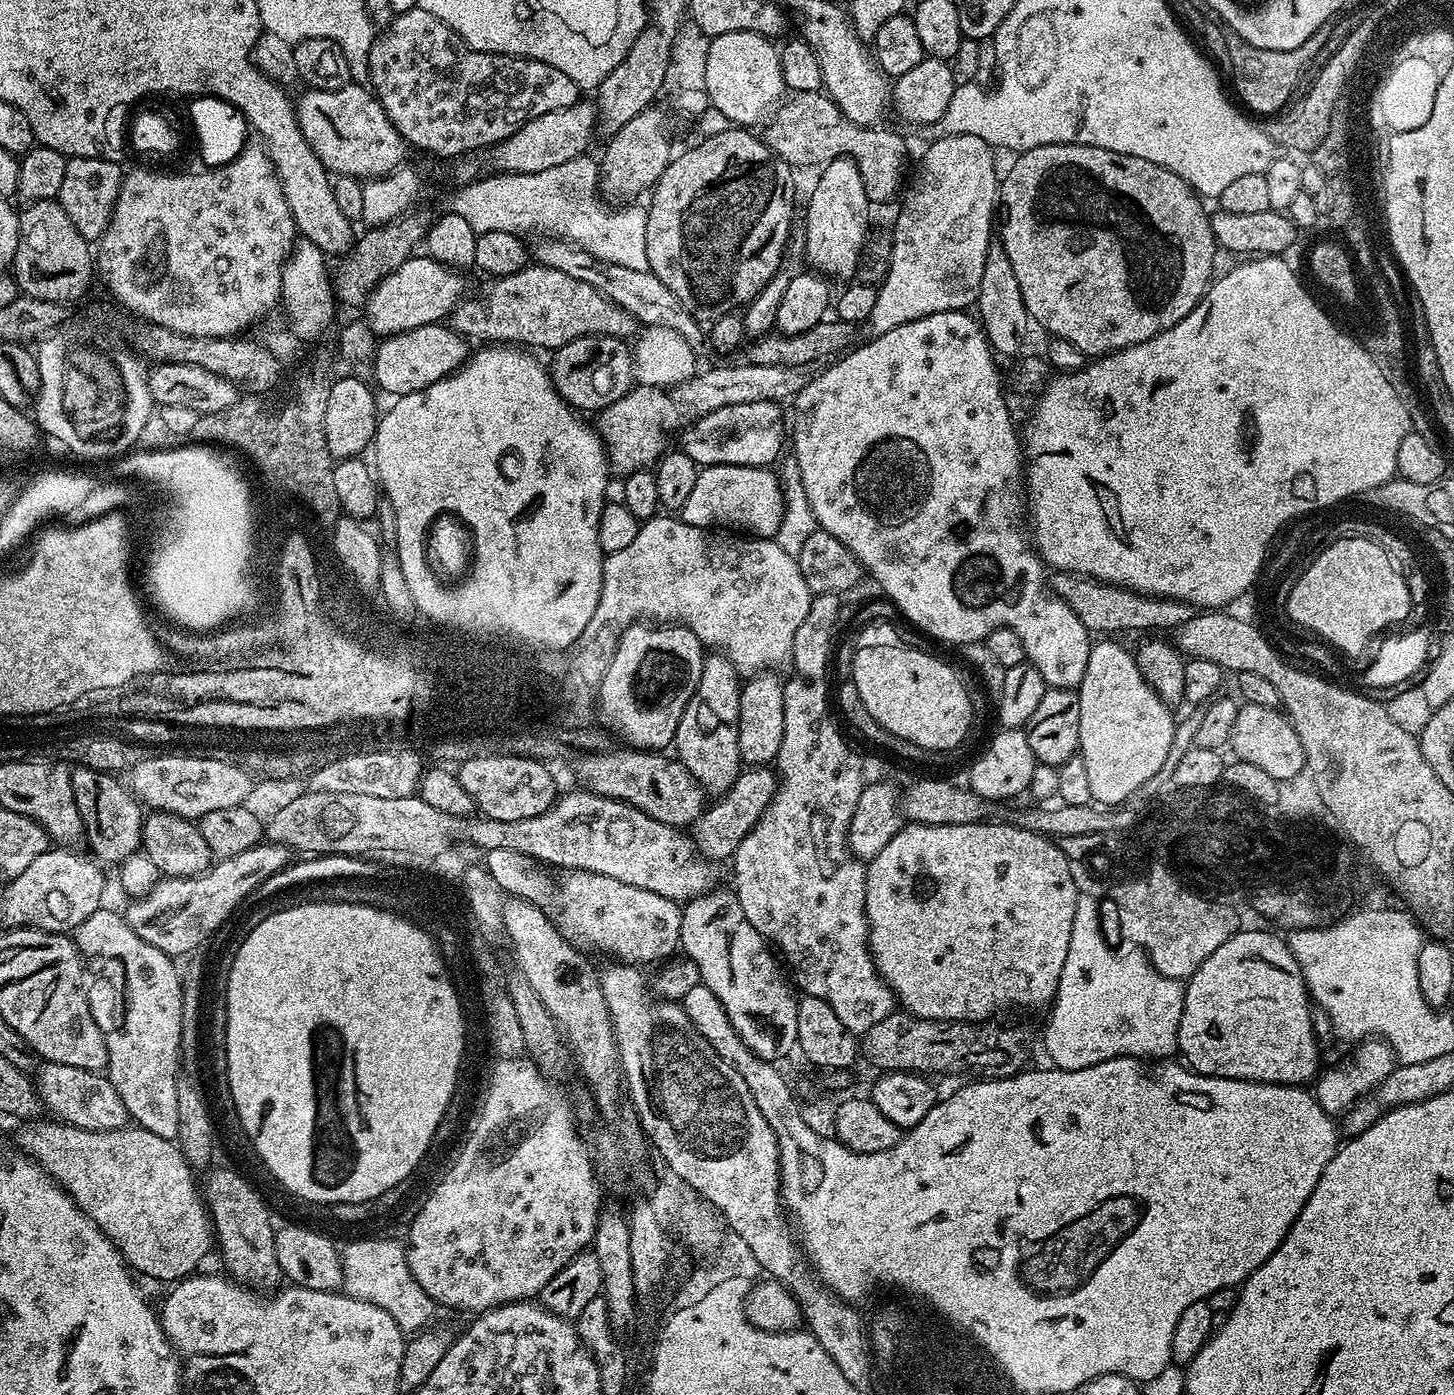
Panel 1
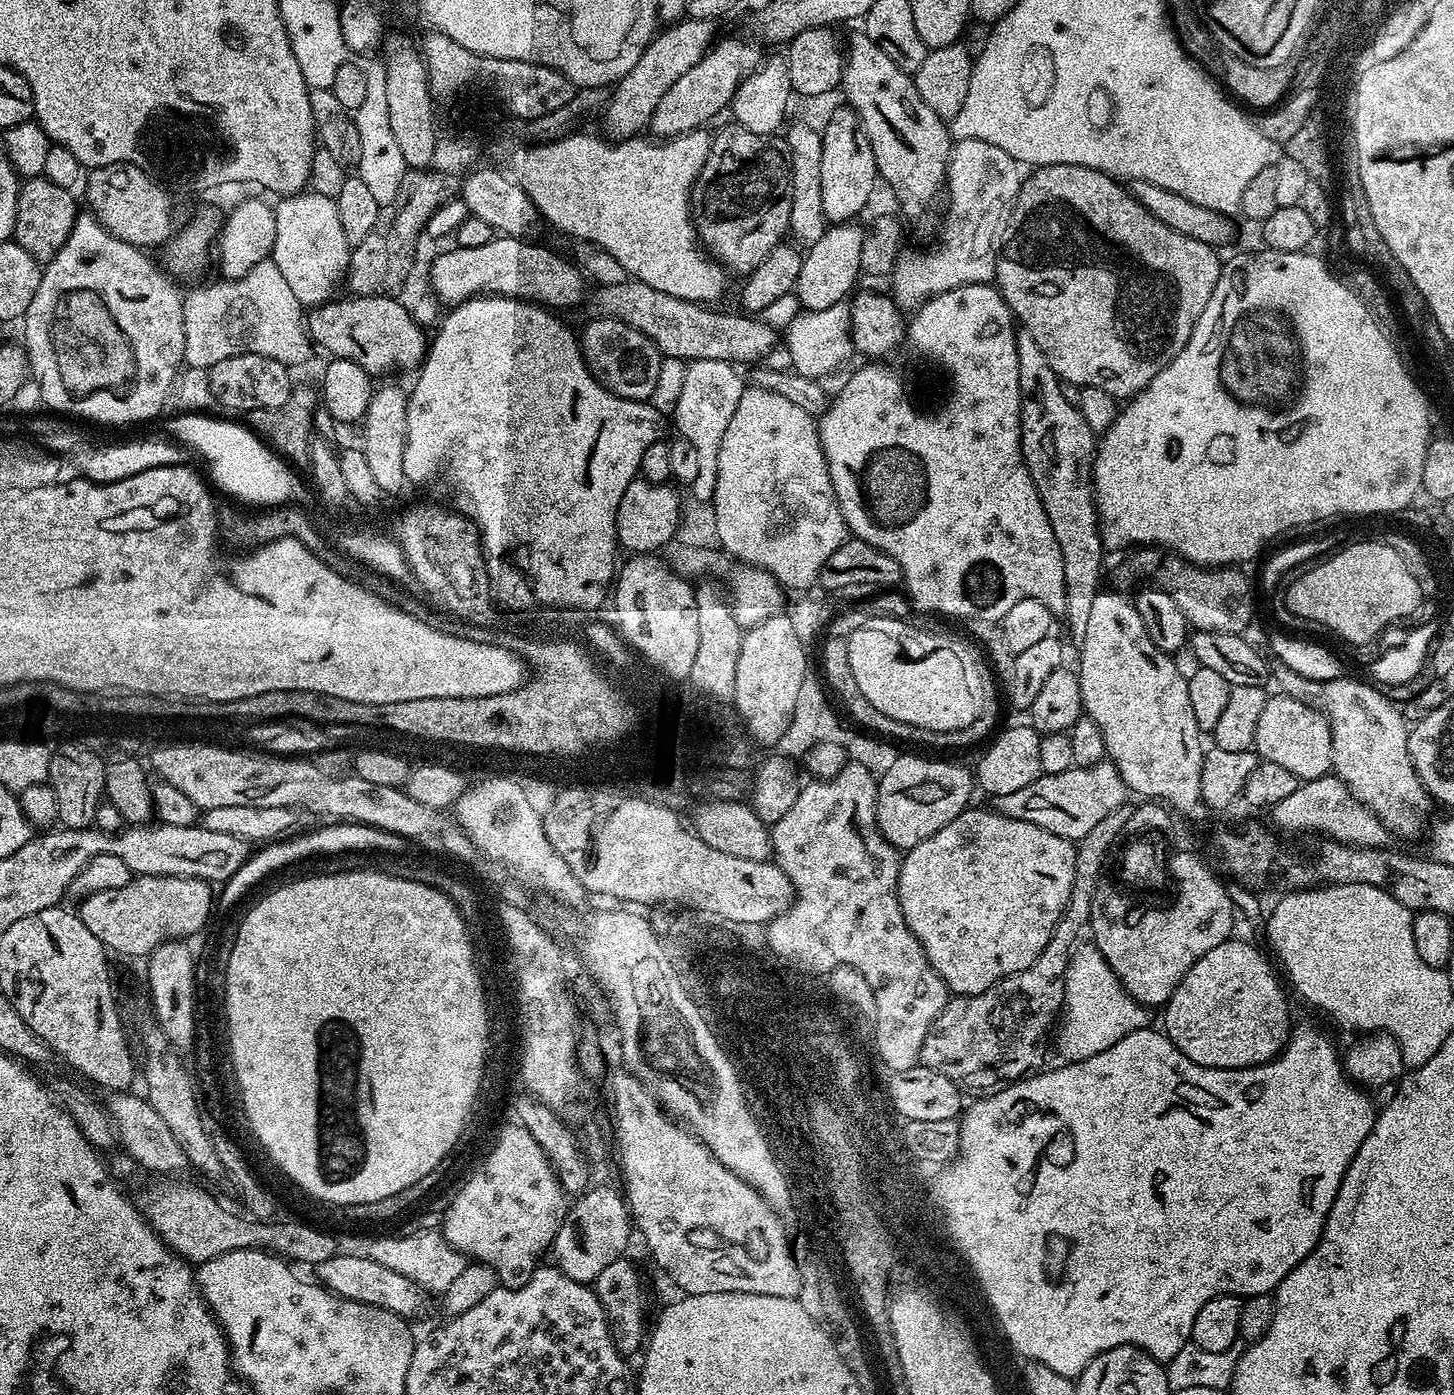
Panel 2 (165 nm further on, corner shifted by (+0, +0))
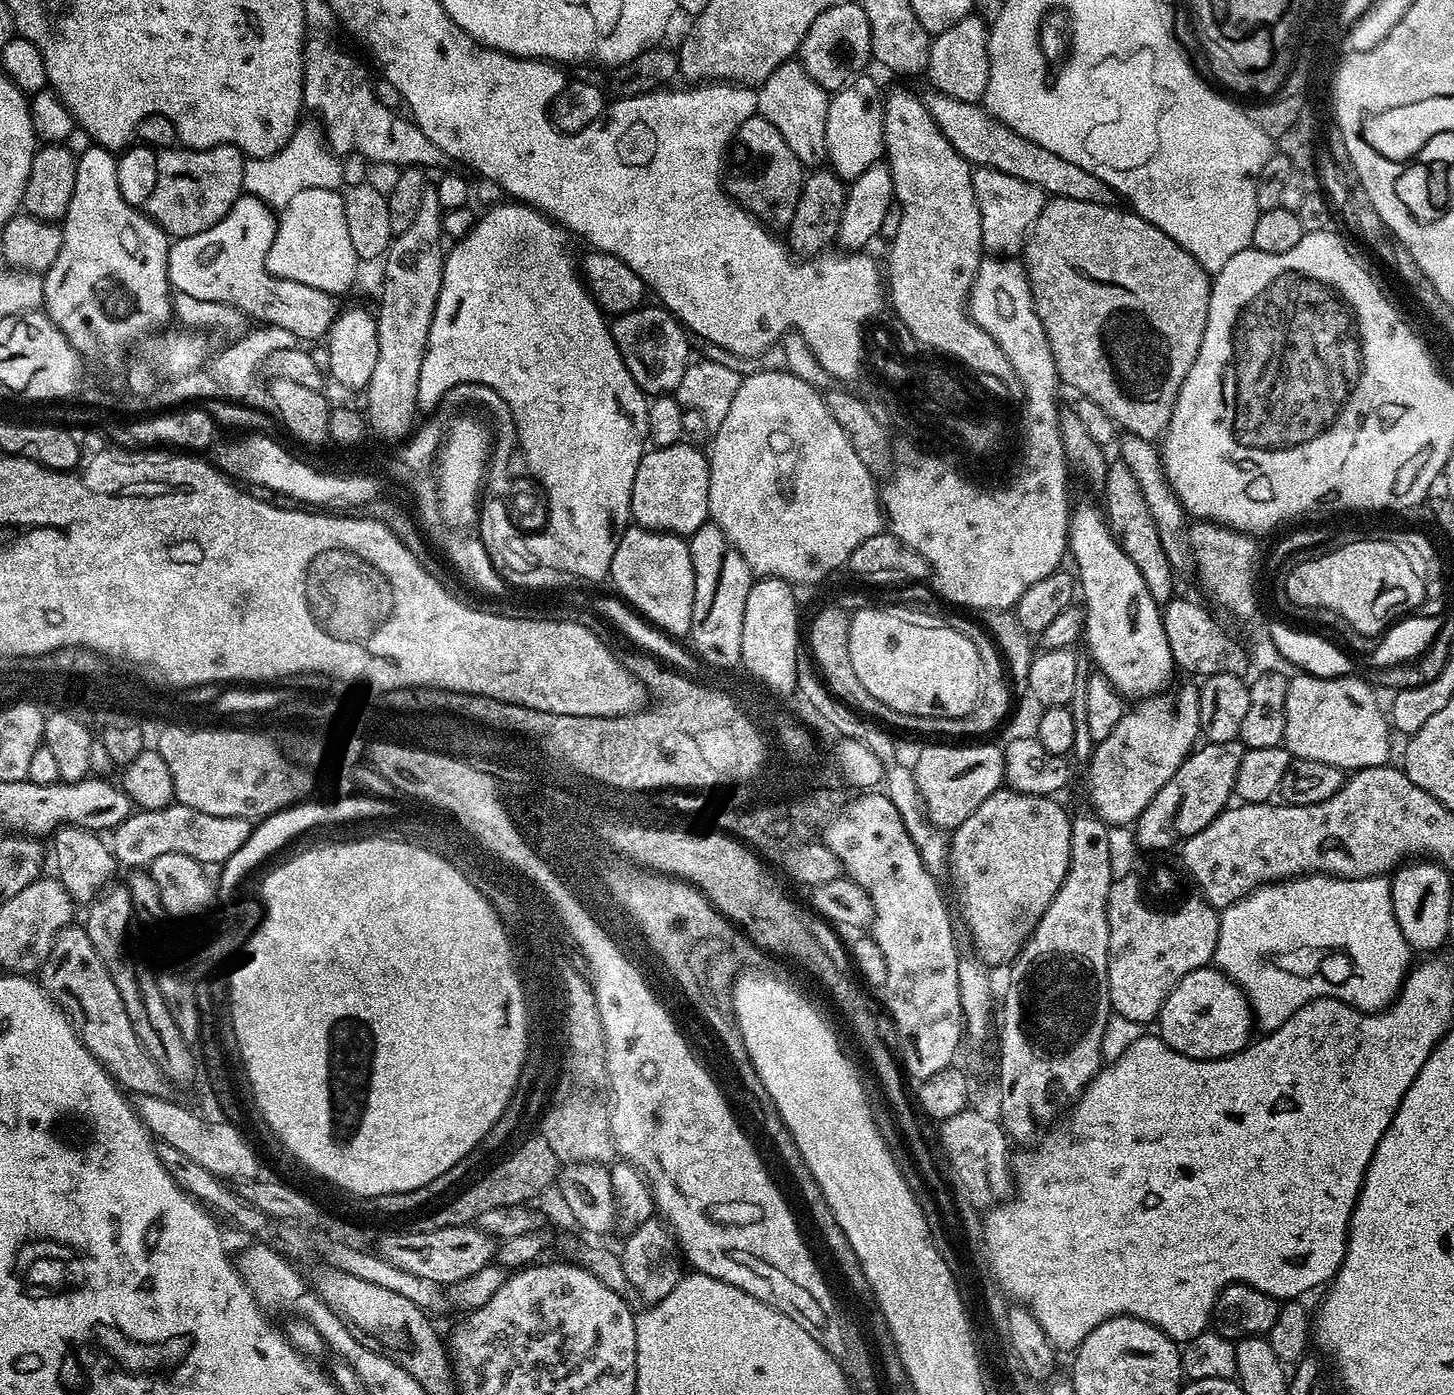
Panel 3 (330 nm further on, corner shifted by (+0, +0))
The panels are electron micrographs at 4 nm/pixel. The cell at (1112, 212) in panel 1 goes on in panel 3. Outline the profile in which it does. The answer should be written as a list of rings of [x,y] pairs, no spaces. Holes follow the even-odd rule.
[[[1053,196],[1045,203],[1042,214],[1033,222],[1023,241],[1024,256],[1022,263],[1028,275],[1028,285],[1032,291],[1032,301],[1036,303],[1036,313],[1046,330],[1046,338],[1050,342],[1050,350],[1054,354],[1056,369],[1060,375],[1061,385],[1070,387],[1081,397],[1092,399],[1102,406],[1106,414],[1113,420],[1117,429],[1133,432],[1138,438],[1159,441],[1168,429],[1176,399],[1180,393],[1182,382],[1186,382],[1186,374],[1190,374],[1190,366],[1194,366],[1194,358],[1198,358],[1198,350],[1202,346],[1202,338],[1206,334],[1206,318],[1210,310],[1210,294],[1212,280],[1209,269],[1204,268],[1174,238],[1170,238],[1158,226],[1146,222],[1135,212],[1125,210],[1111,204],[1095,204],[1094,202],[1074,201],[1073,198]]]

